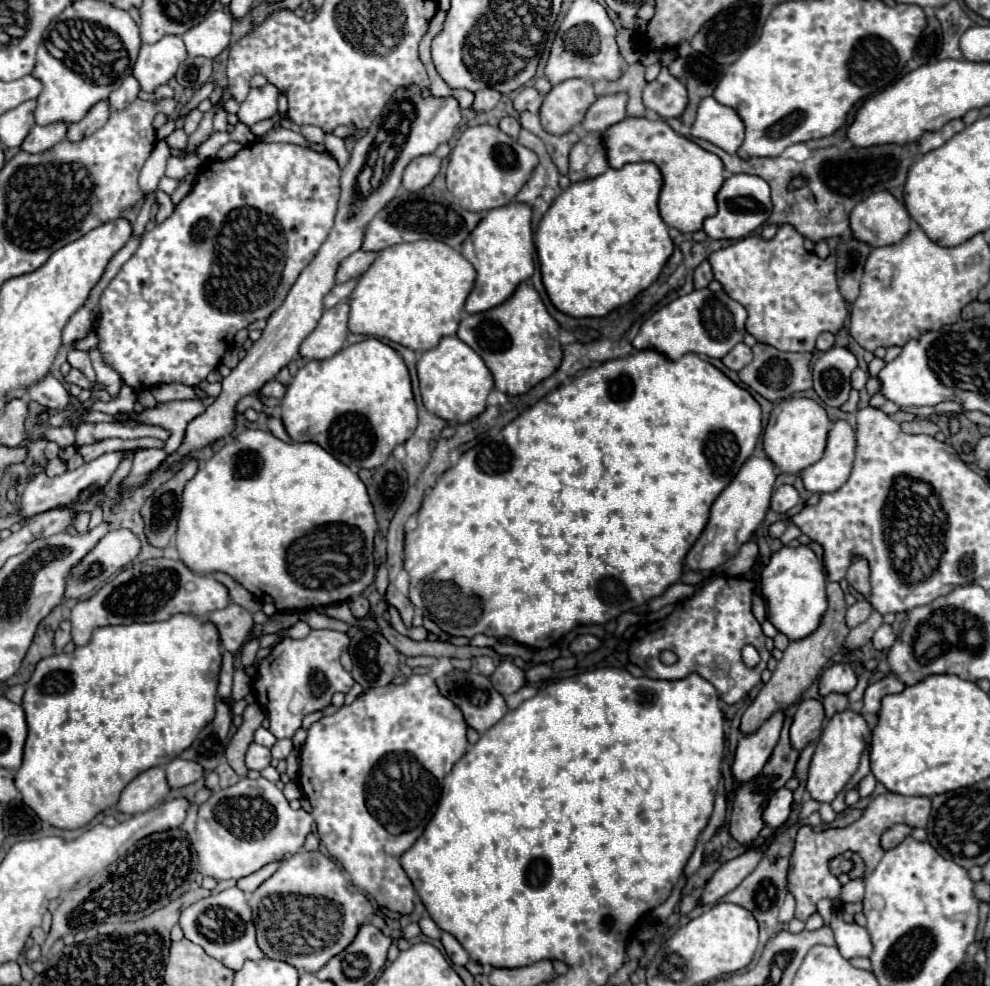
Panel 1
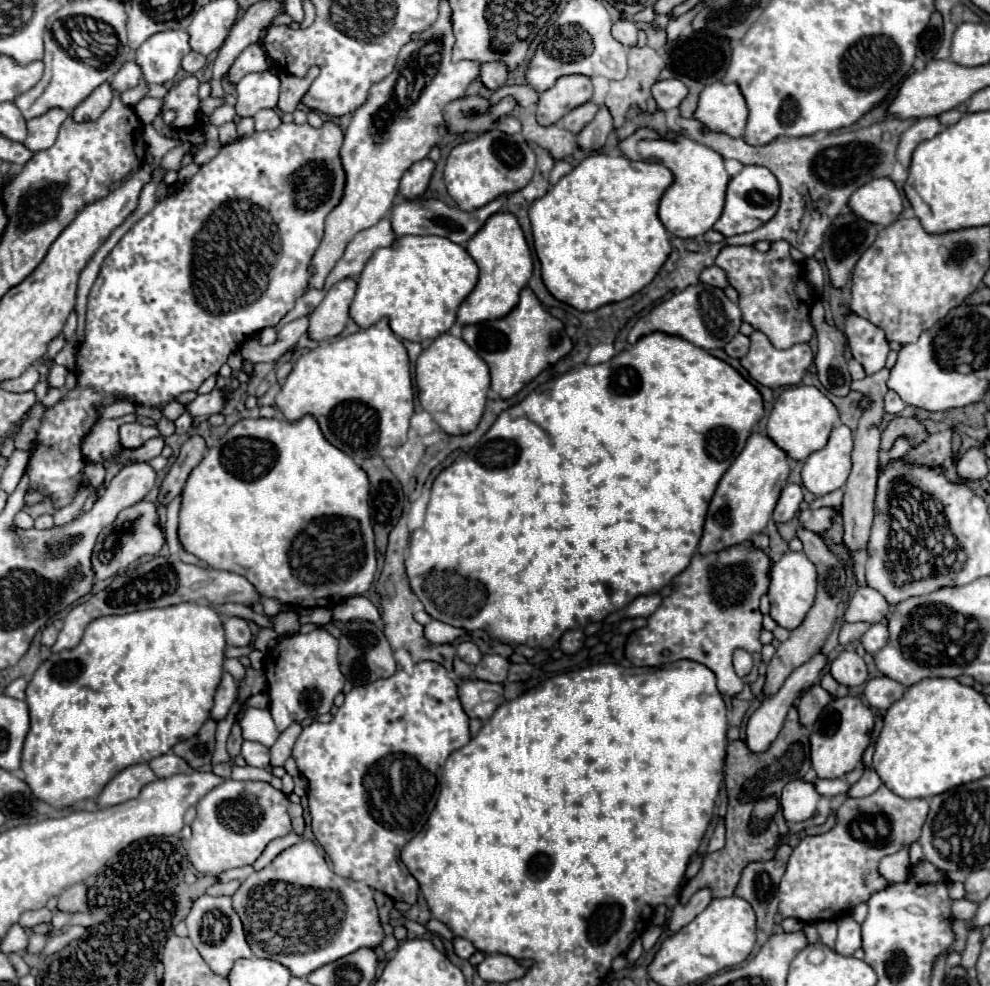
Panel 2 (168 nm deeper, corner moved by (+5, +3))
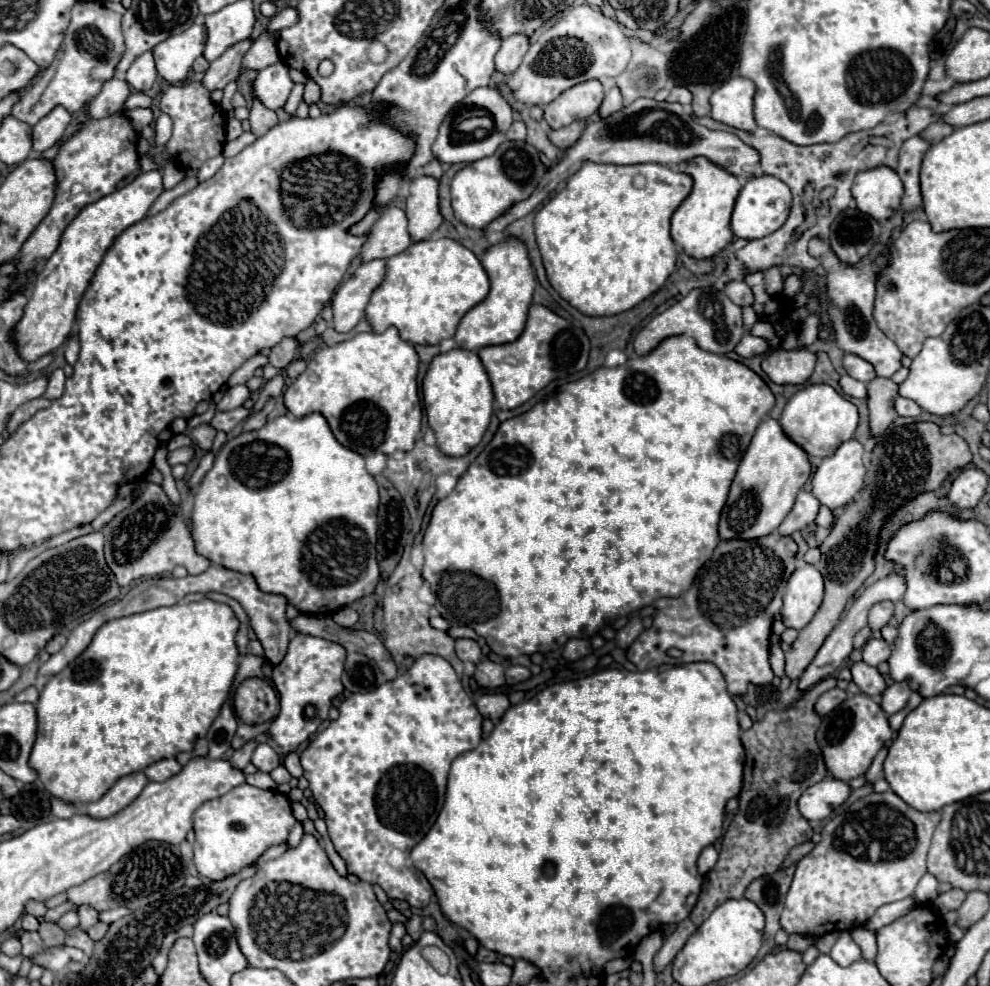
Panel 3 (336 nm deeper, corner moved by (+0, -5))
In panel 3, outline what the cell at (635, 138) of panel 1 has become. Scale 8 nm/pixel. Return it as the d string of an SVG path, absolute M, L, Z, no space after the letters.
M694 158L694 162L690 162L690 166L686 168L686 174L694 178L694 188L672 214L670 234L688 256L710 258L734 238L730 230L730 214L742 186L734 174L710 162L708 158Z

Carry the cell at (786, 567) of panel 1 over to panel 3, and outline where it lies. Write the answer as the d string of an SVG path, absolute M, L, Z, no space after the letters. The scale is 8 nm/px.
M800 564L786 584L784 606L780 612L784 626L802 630L816 614L822 602L822 594L824 594L822 574L812 564Z

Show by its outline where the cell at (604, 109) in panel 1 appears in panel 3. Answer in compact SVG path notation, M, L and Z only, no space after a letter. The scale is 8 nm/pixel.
M572 122L570 126L564 126L560 130L552 130L550 140L558 148L570 148L578 140L578 134L582 134L582 122Z

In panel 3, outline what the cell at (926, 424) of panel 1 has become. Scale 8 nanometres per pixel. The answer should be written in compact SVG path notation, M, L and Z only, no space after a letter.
M914 422L902 428L892 428L882 438L878 438L866 472L866 488L854 498L852 504L848 504L846 512L834 524L830 536L820 544L822 558L816 568L824 576L826 592L822 606L818 608L810 624L800 630L796 642L786 652L786 676L790 680L802 676L826 636L838 624L848 598L852 598L852 594L872 574L876 534L884 518L910 496L924 490L936 490L952 470L966 466L970 460L972 454L964 438L960 438L958 434L944 436L932 422Z

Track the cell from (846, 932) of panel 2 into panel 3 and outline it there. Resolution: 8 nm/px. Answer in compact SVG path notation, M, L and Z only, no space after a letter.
M842 932L840 938L836 940L836 944L832 946L832 952L830 952L832 960L840 966L850 966L852 962L858 962L862 958L860 954L860 946L852 940L850 932Z

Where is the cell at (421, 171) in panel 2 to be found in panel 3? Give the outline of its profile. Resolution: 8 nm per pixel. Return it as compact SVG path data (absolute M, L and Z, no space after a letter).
M420 176L410 182L410 194L406 198L408 232L414 240L426 240L442 222L438 212L438 180L432 176Z

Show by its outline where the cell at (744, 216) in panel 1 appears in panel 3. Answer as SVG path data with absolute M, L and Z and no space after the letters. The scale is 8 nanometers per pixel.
M756 176L750 178L744 188L738 194L738 200L734 204L734 212L732 212L732 232L736 238L744 238L744 240L756 240L756 238L764 238L768 234L772 234L774 230L778 230L788 214L790 214L790 188L778 180L776 176Z

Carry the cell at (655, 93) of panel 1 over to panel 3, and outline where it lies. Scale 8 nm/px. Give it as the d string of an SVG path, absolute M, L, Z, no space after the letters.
M676 86L670 96L668 96L668 102L678 102L678 104L690 104L692 102L692 94L684 88L684 86Z

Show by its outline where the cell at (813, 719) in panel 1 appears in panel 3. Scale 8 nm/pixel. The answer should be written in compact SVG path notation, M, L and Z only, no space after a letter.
M834 688L834 690L824 692L824 694L816 700L814 710L818 710L818 716L826 716L830 710L834 710L836 706L840 706L844 700L846 700L846 692L840 690L840 688Z

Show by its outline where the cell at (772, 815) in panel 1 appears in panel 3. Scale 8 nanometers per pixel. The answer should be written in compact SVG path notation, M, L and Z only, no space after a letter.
M828 774L822 782L804 790L802 798L798 800L798 810L808 822L824 820L832 814L834 808L838 808L848 798L848 794L848 784Z

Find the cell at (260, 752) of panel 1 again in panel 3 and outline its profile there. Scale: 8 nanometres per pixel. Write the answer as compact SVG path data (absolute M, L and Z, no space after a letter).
M258 744L254 754L252 754L252 764L260 770L260 772L272 772L276 766L280 766L280 756L278 752L268 746L268 744Z

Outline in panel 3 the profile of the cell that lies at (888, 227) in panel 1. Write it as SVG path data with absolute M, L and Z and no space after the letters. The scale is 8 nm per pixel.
M880 166L868 172L860 172L852 186L852 196L858 210L886 222L900 208L902 200L902 180L892 168Z

